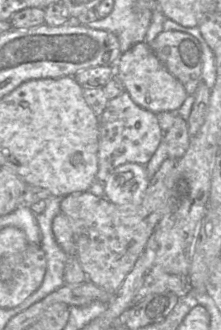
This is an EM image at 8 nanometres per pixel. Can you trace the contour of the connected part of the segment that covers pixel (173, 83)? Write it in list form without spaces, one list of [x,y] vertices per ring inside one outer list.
[[[146,42],[136,43],[122,53],[115,64],[115,73],[133,102],[155,114],[163,111],[176,112],[187,97],[182,83],[166,69]]]

